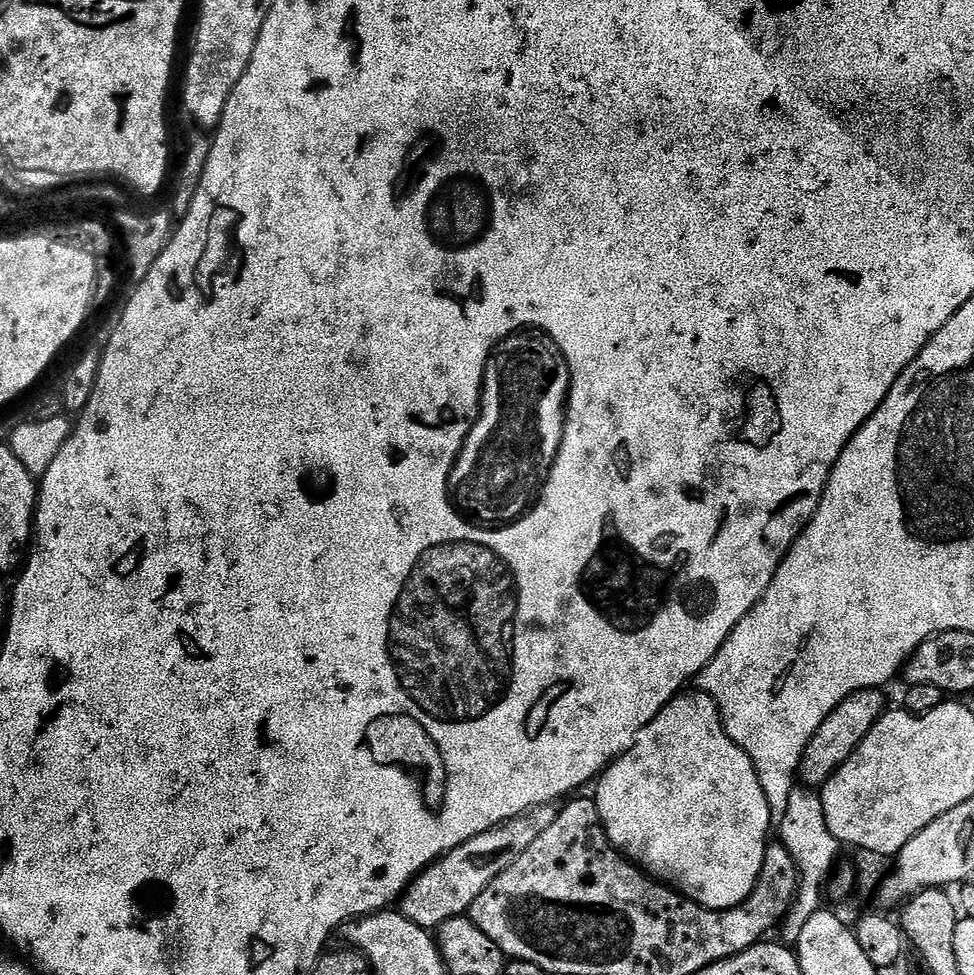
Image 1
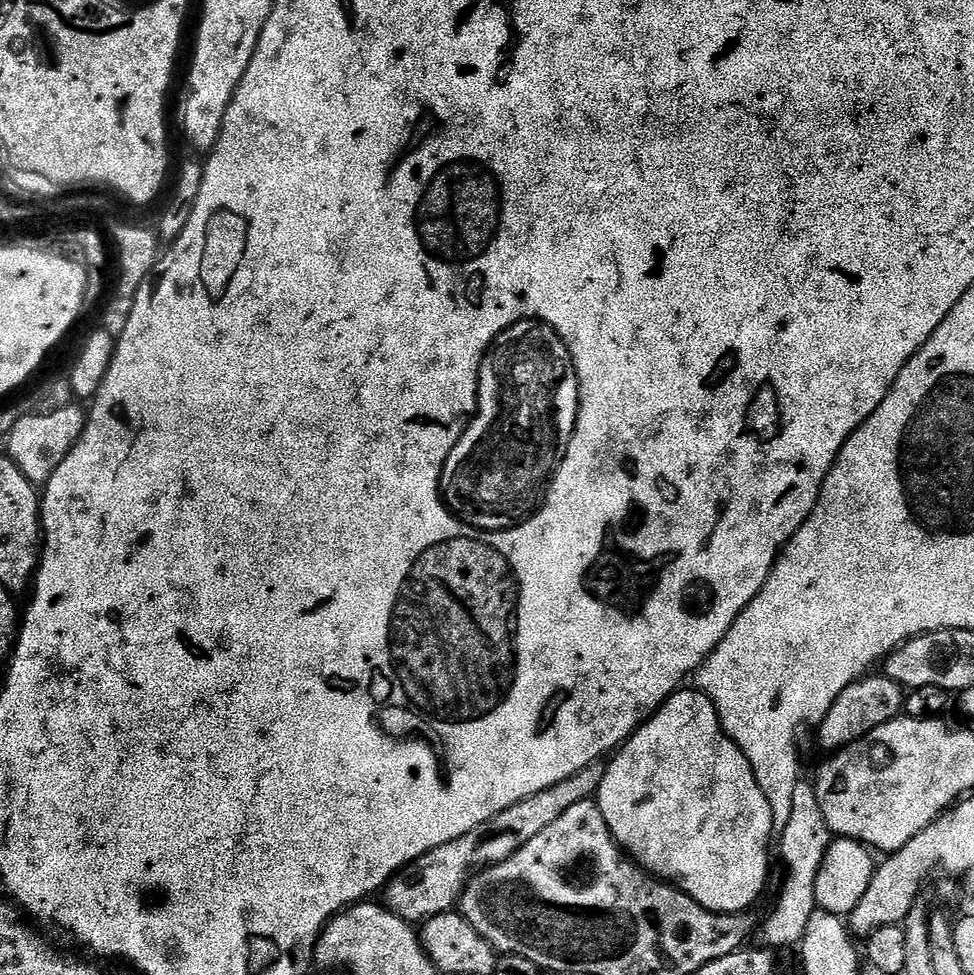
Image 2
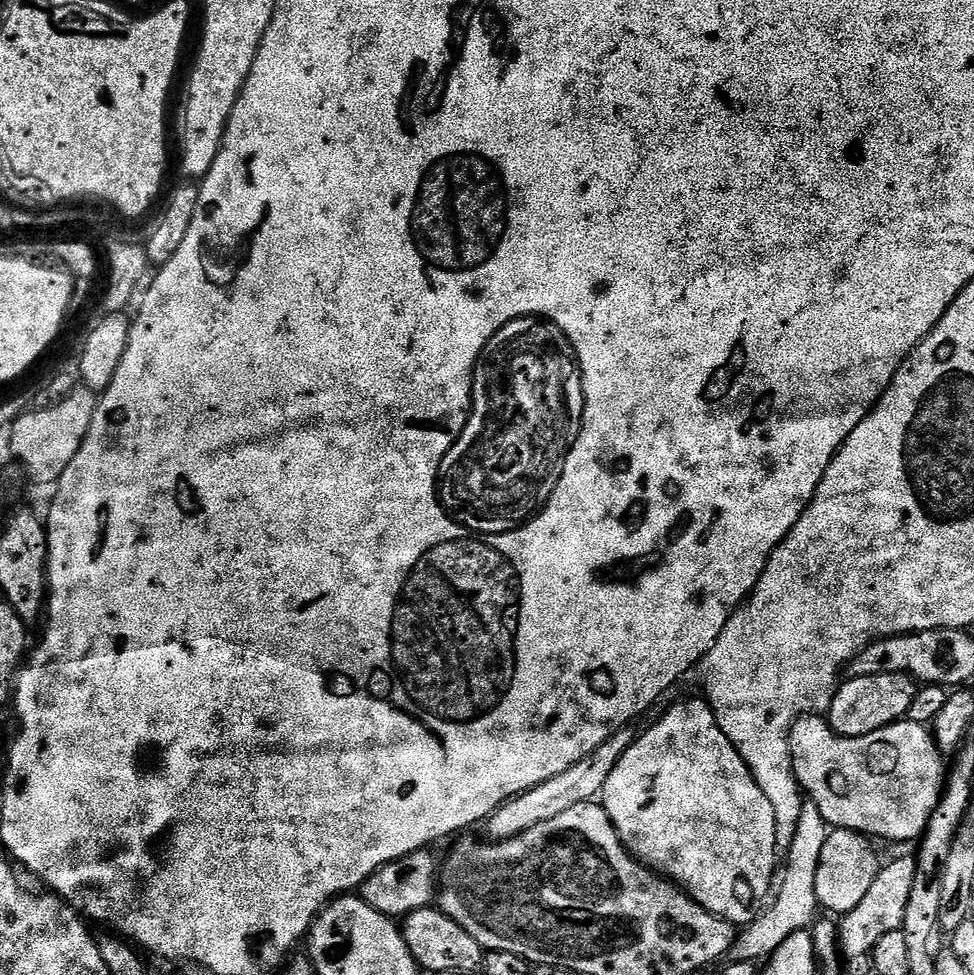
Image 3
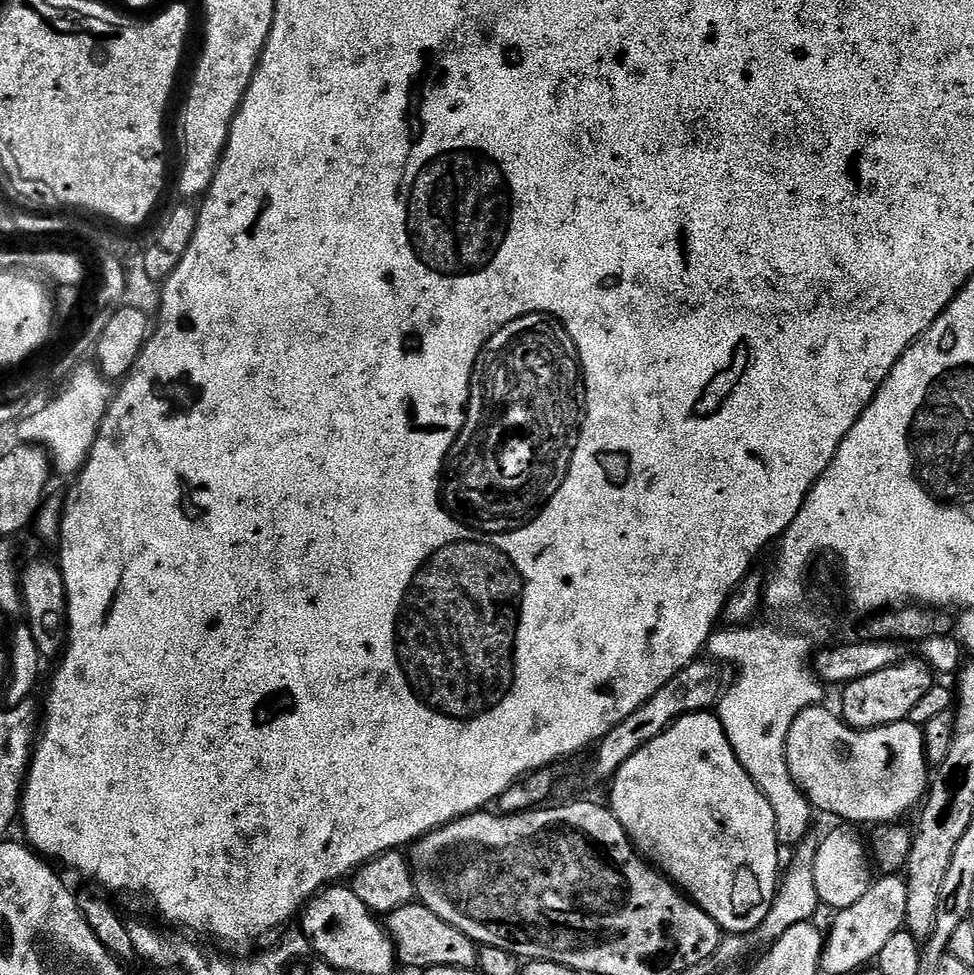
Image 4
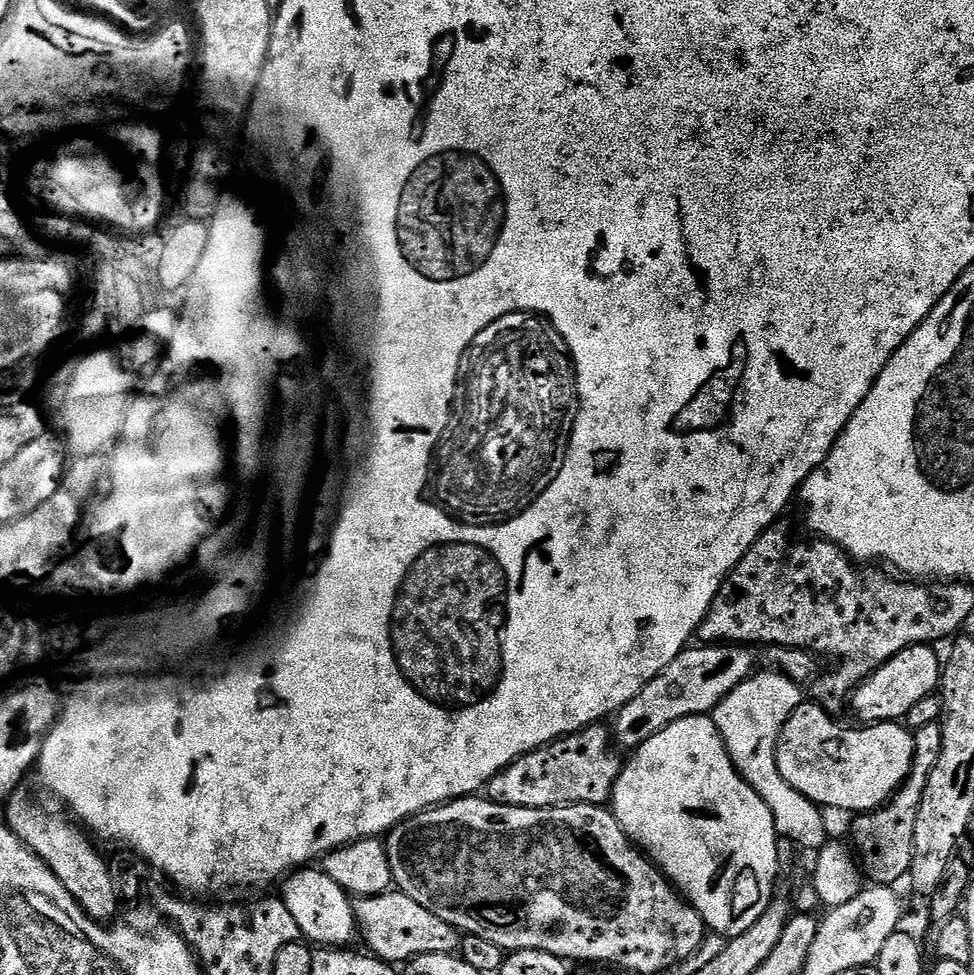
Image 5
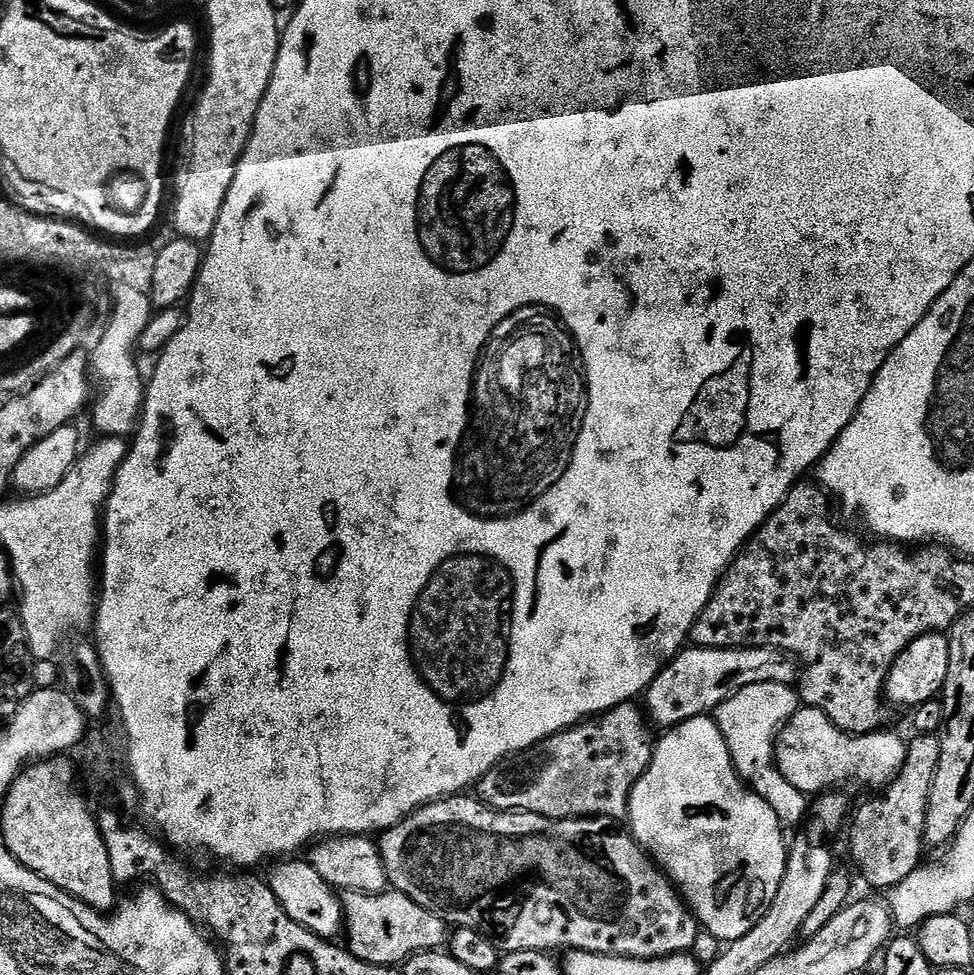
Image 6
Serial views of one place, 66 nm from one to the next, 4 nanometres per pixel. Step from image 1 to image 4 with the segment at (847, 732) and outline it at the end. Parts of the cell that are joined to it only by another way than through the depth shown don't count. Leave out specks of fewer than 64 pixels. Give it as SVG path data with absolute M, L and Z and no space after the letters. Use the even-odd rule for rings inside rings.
M905 658L901 664L886 666L886 670L878 670L878 674L866 674L866 678L858 678L853 684L843 685L844 697L840 700L838 712L851 728L863 730L896 724L909 719L911 710L933 685L934 673L923 660Z

